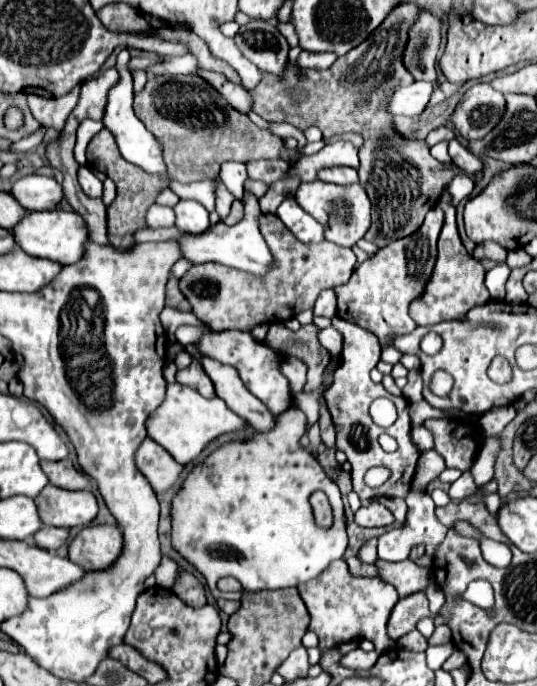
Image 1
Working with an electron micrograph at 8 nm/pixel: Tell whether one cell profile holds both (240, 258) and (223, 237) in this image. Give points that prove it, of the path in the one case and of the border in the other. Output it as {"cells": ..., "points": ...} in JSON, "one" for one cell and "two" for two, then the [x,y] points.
{"cells":"one","points":[[227,251]]}

